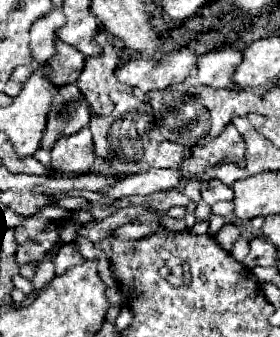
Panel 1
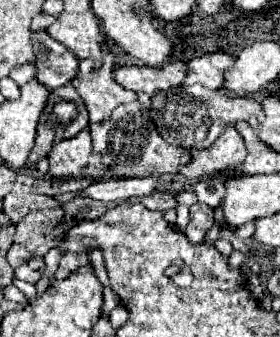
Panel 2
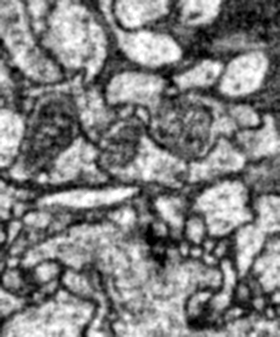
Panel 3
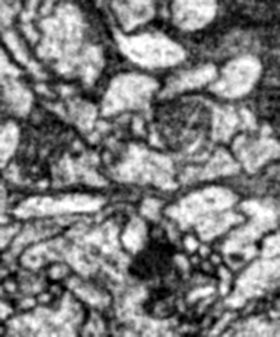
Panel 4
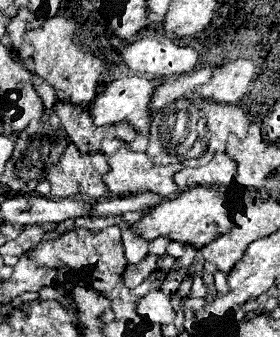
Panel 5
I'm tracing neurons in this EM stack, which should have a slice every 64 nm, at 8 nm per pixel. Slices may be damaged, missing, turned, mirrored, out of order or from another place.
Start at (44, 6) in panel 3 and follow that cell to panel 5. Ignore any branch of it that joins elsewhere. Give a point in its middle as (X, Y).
(16, 30)

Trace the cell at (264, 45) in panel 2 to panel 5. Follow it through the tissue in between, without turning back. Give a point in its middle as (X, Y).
(230, 84)

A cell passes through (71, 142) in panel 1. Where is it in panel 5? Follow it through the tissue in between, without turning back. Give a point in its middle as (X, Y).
(75, 175)

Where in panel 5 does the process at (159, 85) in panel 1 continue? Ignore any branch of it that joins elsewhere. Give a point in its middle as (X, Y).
(126, 100)

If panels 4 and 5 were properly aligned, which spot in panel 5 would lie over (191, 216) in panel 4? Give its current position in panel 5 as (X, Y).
(191, 215)

